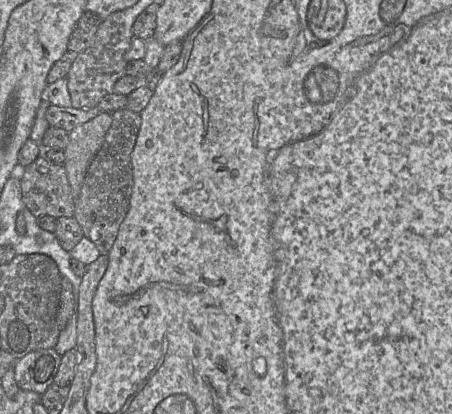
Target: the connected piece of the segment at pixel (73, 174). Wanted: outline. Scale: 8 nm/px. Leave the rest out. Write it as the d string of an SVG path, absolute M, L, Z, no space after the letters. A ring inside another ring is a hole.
M101 112L69 133L64 167L74 200L79 196L89 164L101 148L111 124L112 114Z

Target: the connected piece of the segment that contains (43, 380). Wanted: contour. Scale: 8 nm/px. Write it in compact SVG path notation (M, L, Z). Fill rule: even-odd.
M54 348L26 354L14 364L14 376L19 389L44 394L57 374L61 356Z

